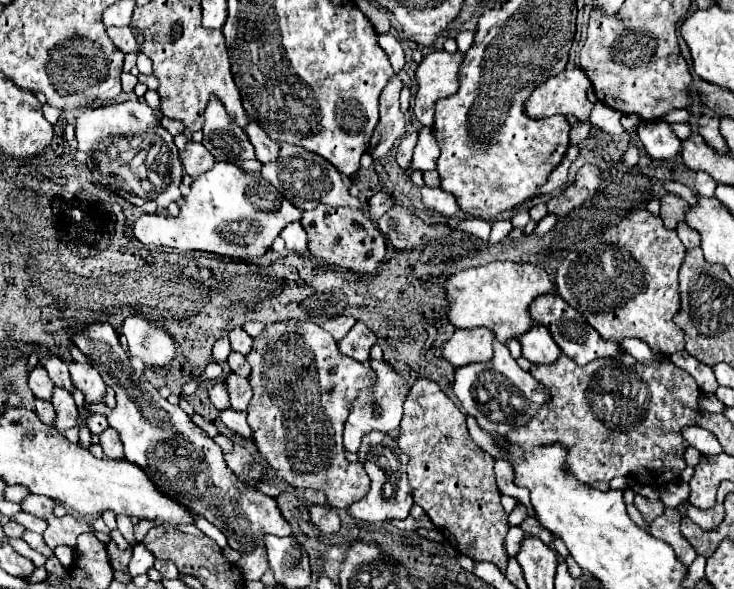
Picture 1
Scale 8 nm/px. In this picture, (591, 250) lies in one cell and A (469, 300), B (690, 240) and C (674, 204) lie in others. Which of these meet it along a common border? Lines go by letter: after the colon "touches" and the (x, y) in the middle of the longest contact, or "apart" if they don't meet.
A: touches (553, 283)
B: touches (679, 239)
C: touches (664, 224)

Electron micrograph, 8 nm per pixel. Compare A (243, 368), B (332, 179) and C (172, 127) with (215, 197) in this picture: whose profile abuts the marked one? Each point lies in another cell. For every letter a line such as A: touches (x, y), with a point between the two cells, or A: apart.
A: apart
B: touches (279, 193)
C: apart

